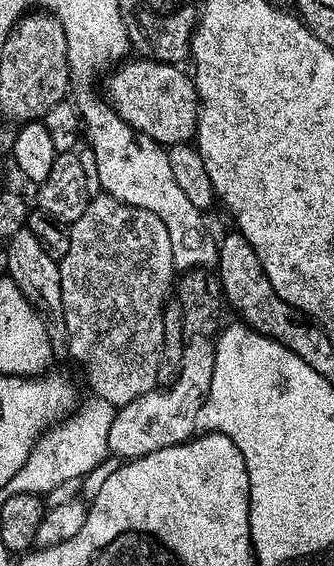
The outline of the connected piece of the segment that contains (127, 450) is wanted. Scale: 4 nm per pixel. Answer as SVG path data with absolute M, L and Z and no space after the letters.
M206 336L187 337L182 348L182 367L178 379L165 388L147 389L143 393L146 395L142 398L138 414L130 406L121 407L117 411L108 433L109 453L118 457L118 460L129 460L160 448L189 442L198 430L196 412L200 412L202 402L208 396L213 367L214 342Z

